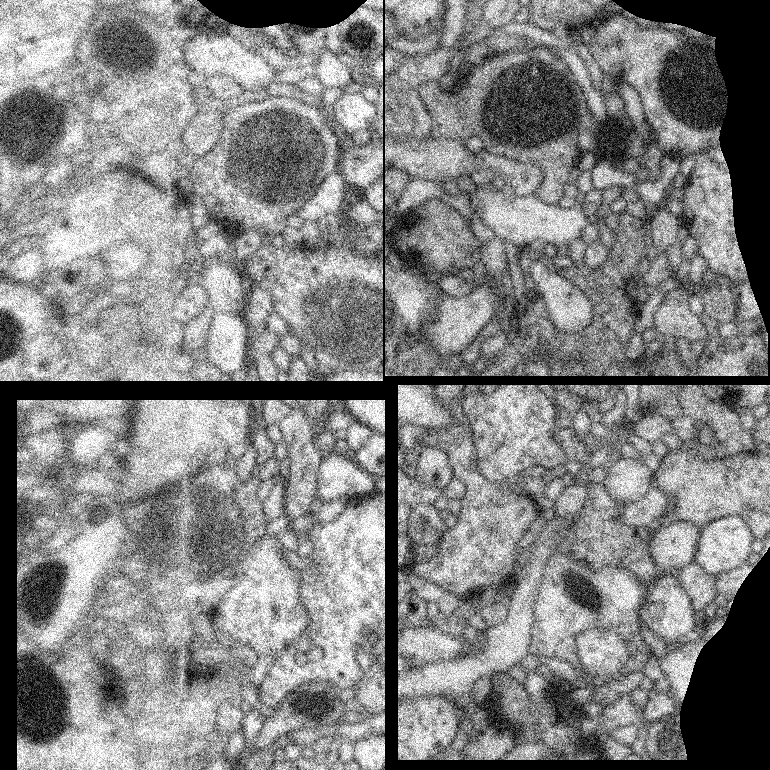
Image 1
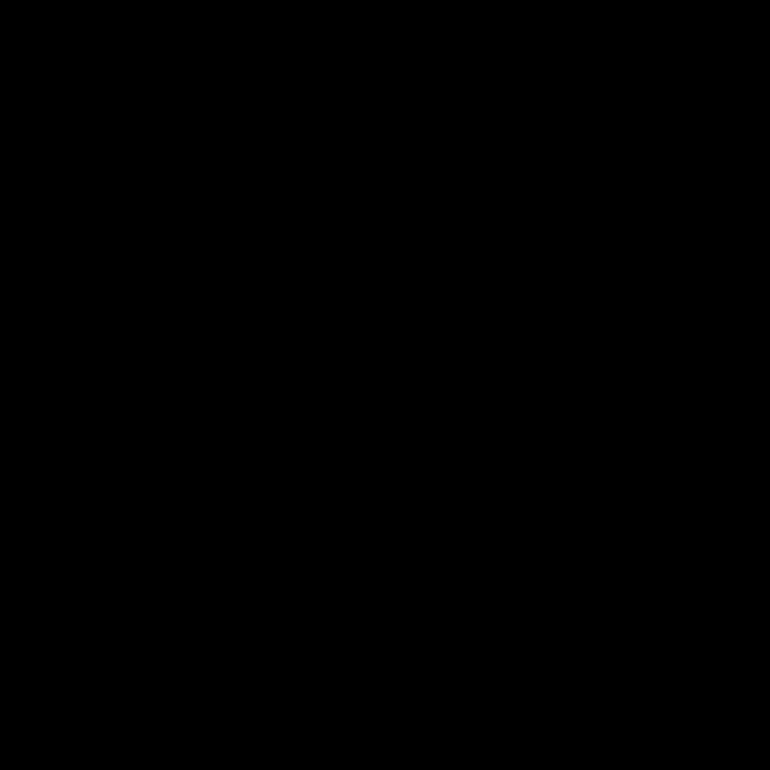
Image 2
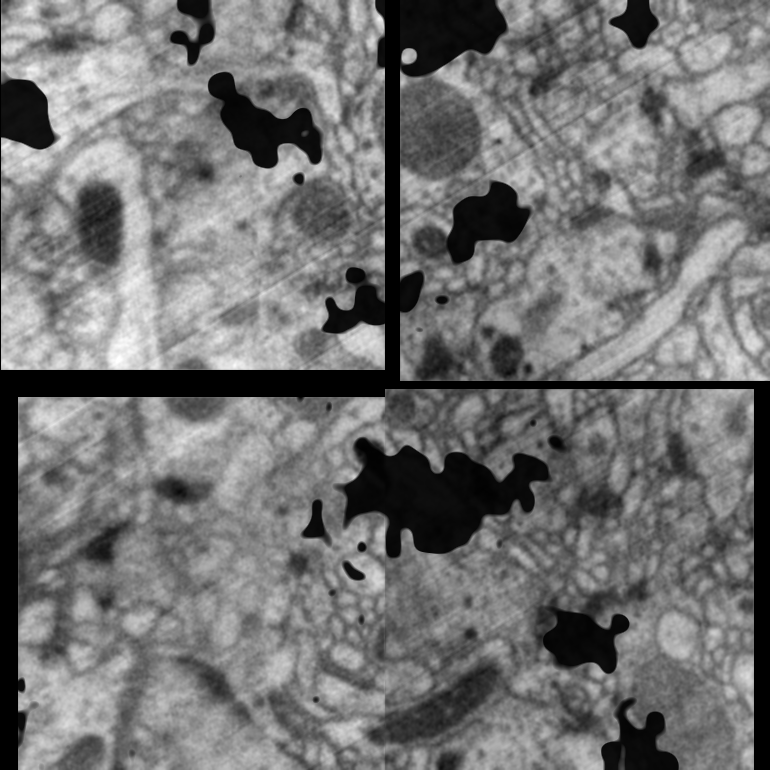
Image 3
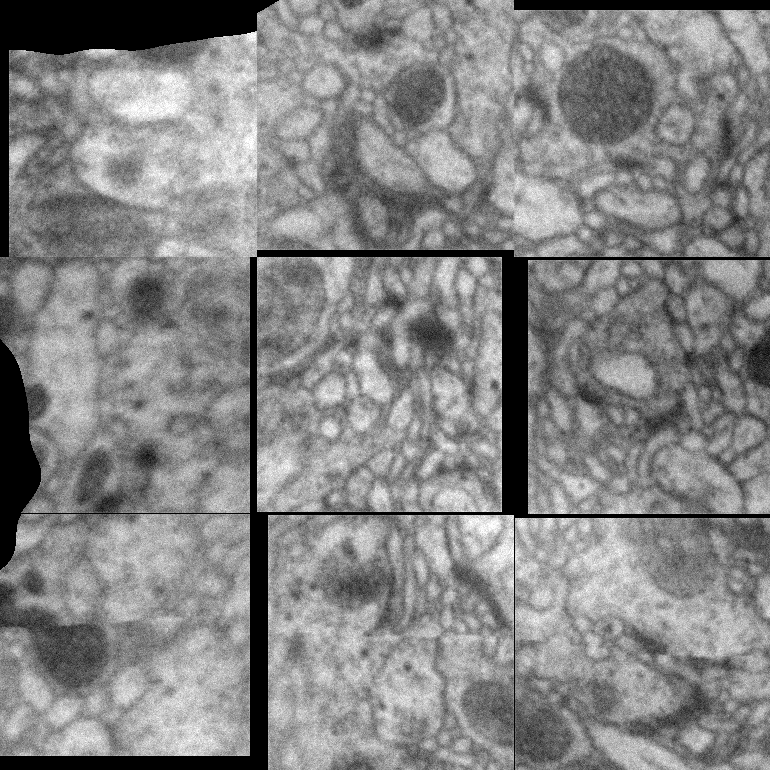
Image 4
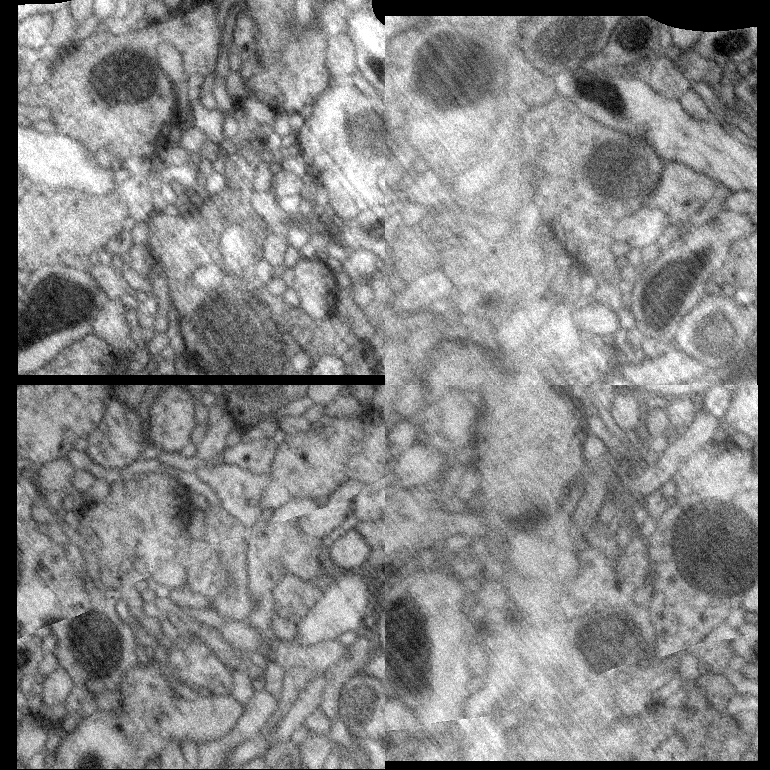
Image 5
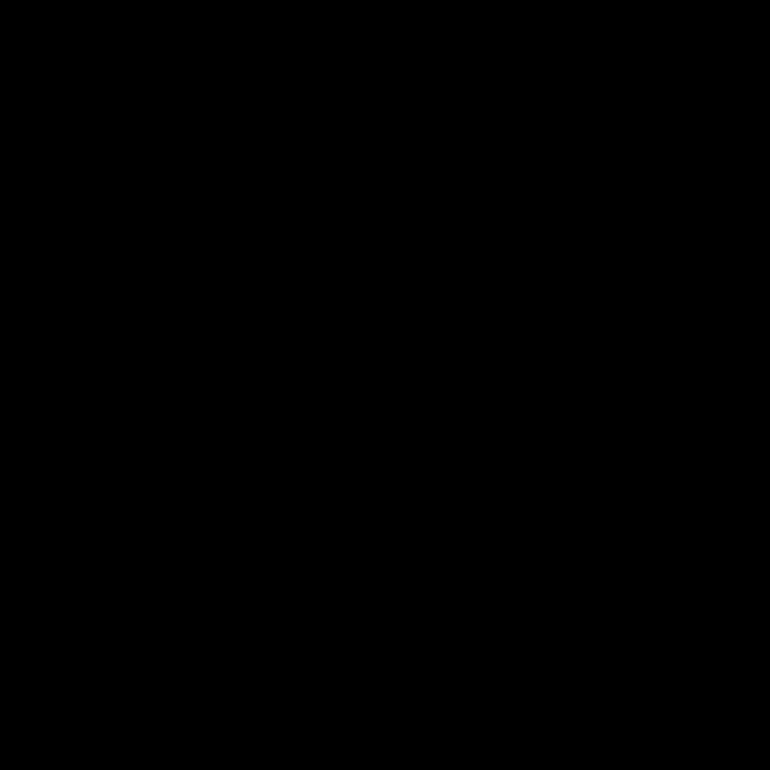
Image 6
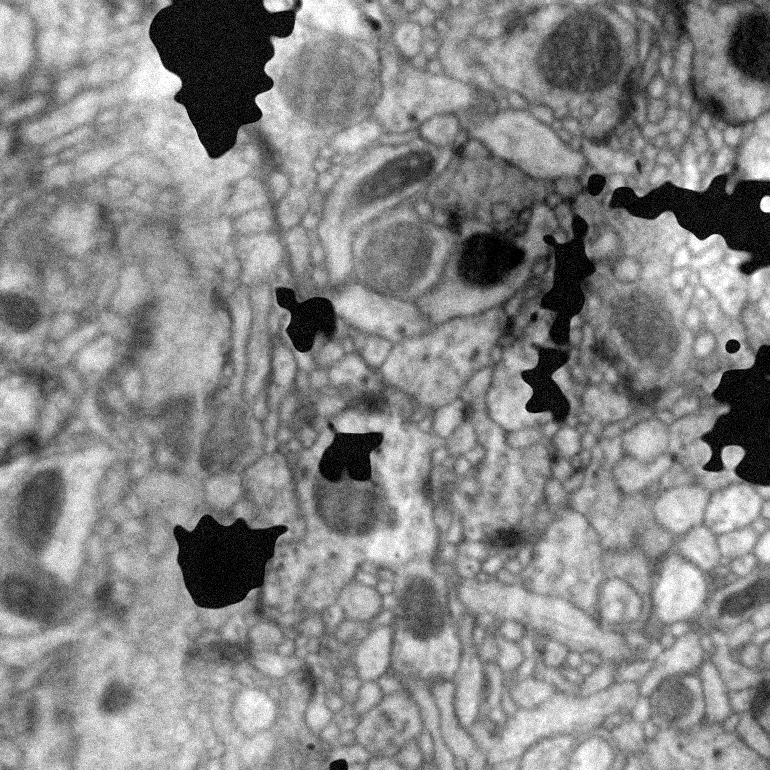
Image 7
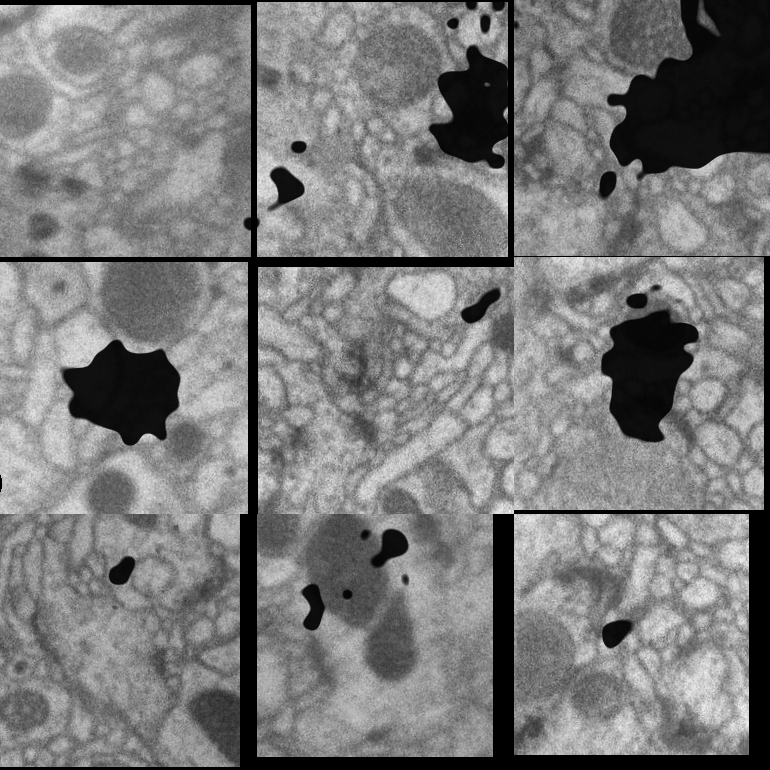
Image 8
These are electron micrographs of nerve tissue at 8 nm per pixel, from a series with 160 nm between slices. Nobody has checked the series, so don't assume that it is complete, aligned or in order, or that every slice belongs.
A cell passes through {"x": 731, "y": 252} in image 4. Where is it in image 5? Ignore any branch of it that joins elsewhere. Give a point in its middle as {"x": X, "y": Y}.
{"x": 55, "y": 160}

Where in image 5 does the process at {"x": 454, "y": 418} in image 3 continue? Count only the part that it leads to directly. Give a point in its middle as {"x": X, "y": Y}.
{"x": 33, "y": 32}

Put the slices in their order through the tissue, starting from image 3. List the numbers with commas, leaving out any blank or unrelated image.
3, 5, 7, 1, 8, 4

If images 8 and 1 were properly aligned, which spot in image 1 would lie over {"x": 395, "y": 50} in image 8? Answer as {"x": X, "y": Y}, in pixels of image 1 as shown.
{"x": 277, "y": 140}

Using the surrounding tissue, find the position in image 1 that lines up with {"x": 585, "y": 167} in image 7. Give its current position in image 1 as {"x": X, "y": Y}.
{"x": 534, "y": 218}

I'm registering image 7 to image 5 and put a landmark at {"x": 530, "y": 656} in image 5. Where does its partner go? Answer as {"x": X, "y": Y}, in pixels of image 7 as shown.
{"x": 151, "y": 569}

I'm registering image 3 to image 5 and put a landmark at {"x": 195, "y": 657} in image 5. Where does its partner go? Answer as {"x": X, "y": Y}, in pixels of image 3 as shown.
{"x": 610, "y": 254}

